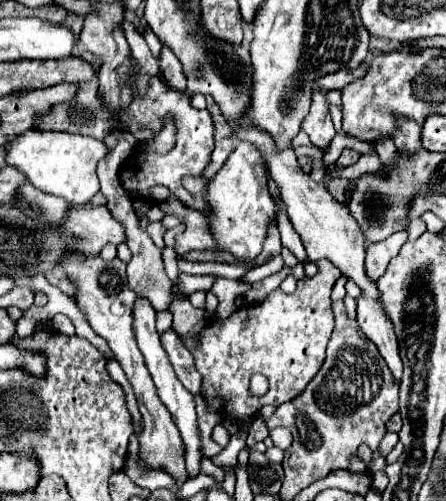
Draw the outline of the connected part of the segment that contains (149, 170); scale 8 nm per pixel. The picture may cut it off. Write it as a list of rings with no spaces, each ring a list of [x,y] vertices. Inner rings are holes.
[[[83,52],[81,58],[93,66],[95,76],[89,82],[79,82],[77,84],[77,92],[75,92],[73,100],[55,104],[45,116],[37,116],[33,128],[41,130],[41,132],[51,130],[51,132],[83,134],[83,136],[93,136],[97,140],[105,140],[105,136],[109,136],[111,132],[117,132],[117,130],[129,132],[139,142],[139,148],[137,148],[135,156],[125,164],[125,170],[121,170],[121,176],[119,176],[121,188],[131,198],[151,200],[151,188],[153,186],[165,186],[187,208],[203,210],[205,208],[203,200],[189,196],[187,190],[181,186],[181,178],[183,176],[199,176],[211,160],[211,152],[213,152],[213,120],[211,120],[211,114],[207,110],[195,110],[189,104],[189,98],[183,92],[173,90],[159,76],[153,76],[149,80],[147,92],[139,94],[139,88],[137,88],[137,82],[135,82],[137,74],[139,74],[139,66],[137,66],[135,60],[131,60],[131,70],[129,70],[129,76],[127,76],[127,84],[131,88],[133,100],[127,106],[127,110],[125,108],[111,110],[99,98],[99,76],[97,76],[97,72],[99,72],[103,60],[95,54],[91,54],[91,52]],[[167,118],[171,118],[173,124],[175,124],[175,146],[173,146],[173,150],[169,150],[167,154],[157,154],[157,152],[145,150],[143,144],[149,142],[151,138],[155,138],[161,132],[161,124]]]

